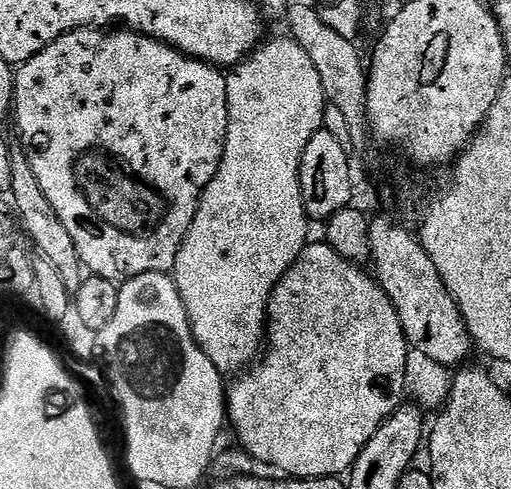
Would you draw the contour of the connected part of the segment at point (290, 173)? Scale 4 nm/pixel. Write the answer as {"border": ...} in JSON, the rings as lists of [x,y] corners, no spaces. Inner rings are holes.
{"border":[[[291,37],[278,38],[260,44],[253,52],[249,53],[245,59],[231,69],[231,73],[226,76],[226,89],[228,90],[228,134],[226,135],[226,145],[220,166],[208,182],[204,194],[198,203],[196,218],[192,218],[192,226],[176,254],[176,262],[172,269],[174,285],[184,302],[184,310],[188,314],[190,329],[194,335],[194,341],[212,358],[212,366],[216,366],[223,374],[229,372],[241,373],[249,369],[251,365],[259,359],[264,348],[266,339],[266,307],[270,301],[270,295],[275,286],[288,274],[288,270],[300,258],[300,254],[306,249],[308,241],[311,239],[310,227],[312,221],[306,215],[306,208],[303,206],[302,187],[299,182],[299,170],[302,163],[302,154],[308,146],[308,142],[323,129],[325,110],[328,109],[323,80],[319,77],[316,64],[312,62],[308,52]]]}

